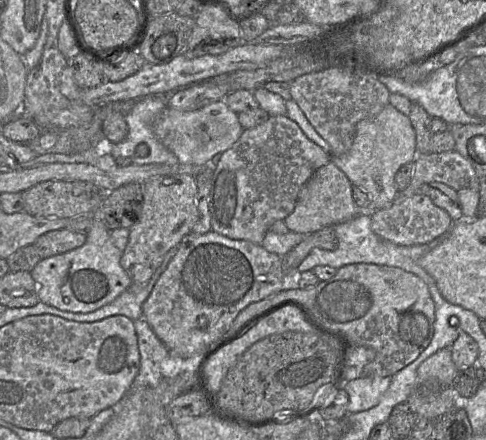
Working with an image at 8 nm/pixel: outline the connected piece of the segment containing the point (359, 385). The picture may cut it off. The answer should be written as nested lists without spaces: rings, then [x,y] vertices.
[[[361,376],[344,382],[344,389],[349,401],[347,414],[368,410],[377,405],[382,395],[389,388],[392,376]]]

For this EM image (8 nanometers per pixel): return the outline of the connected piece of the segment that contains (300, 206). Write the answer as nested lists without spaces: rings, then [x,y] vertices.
[[[332,161],[317,169],[302,187],[294,210],[284,219],[289,231],[309,235],[348,221],[362,212],[352,193],[353,184]]]

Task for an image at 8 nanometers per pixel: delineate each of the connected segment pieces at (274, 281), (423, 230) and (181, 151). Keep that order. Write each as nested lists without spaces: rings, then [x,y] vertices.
[[[210,230],[204,234],[191,232],[185,235],[181,242],[177,245],[177,250],[176,256],[161,274],[149,297],[142,305],[143,319],[147,321],[153,332],[162,341],[173,357],[200,357],[208,344],[217,340],[222,335],[228,334],[234,328],[242,314],[249,309],[247,307],[250,304],[260,301],[270,294],[276,293],[283,289],[283,272],[281,268],[282,257],[267,251],[261,244],[256,244],[247,240],[231,239],[213,230]]]
[[[415,193],[403,199],[394,200],[394,203],[386,208],[370,212],[371,228],[381,239],[399,246],[415,246],[431,242],[435,238],[445,234],[452,226],[453,219],[442,208],[439,208],[426,195]]]
[[[224,99],[194,111],[167,106],[153,121],[153,131],[158,140],[176,155],[179,163],[193,166],[204,166],[215,155],[229,149],[240,138],[243,130],[238,114],[228,107]]]

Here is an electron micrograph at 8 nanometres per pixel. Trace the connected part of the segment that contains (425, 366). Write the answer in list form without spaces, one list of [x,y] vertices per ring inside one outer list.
[[[445,347],[423,361],[417,370],[418,382],[438,381],[450,386],[458,368],[452,360],[450,347]]]

